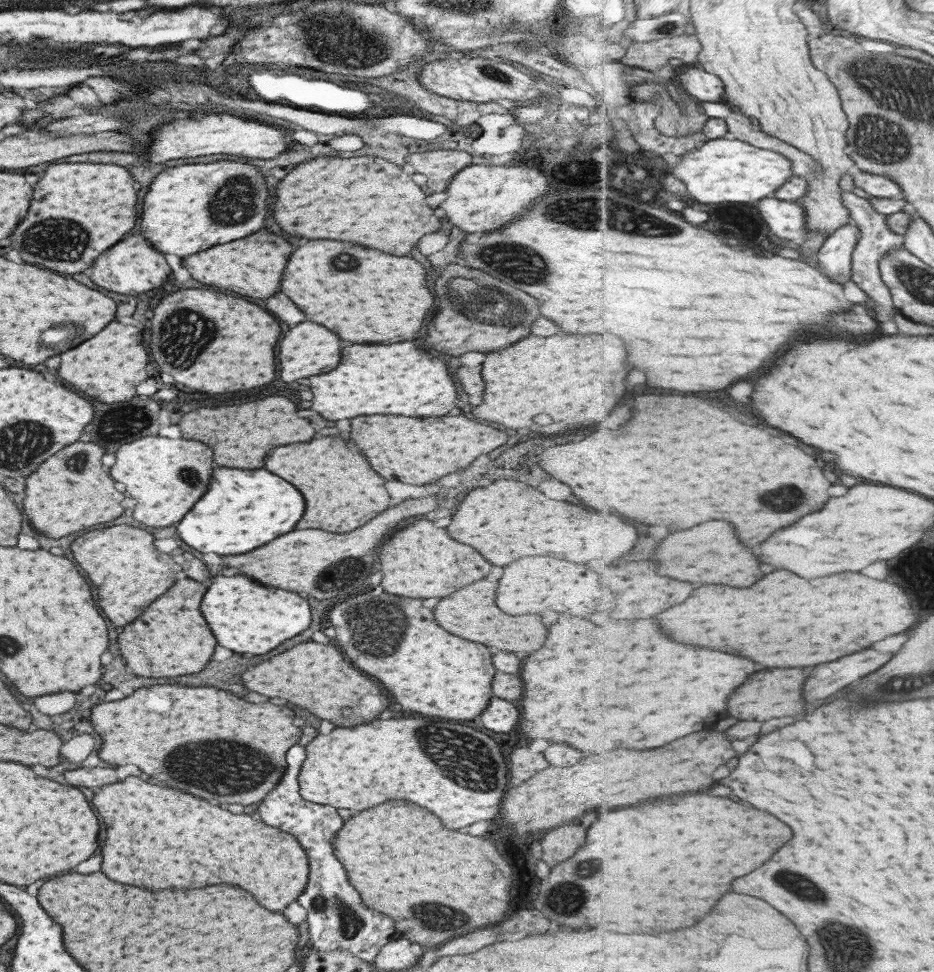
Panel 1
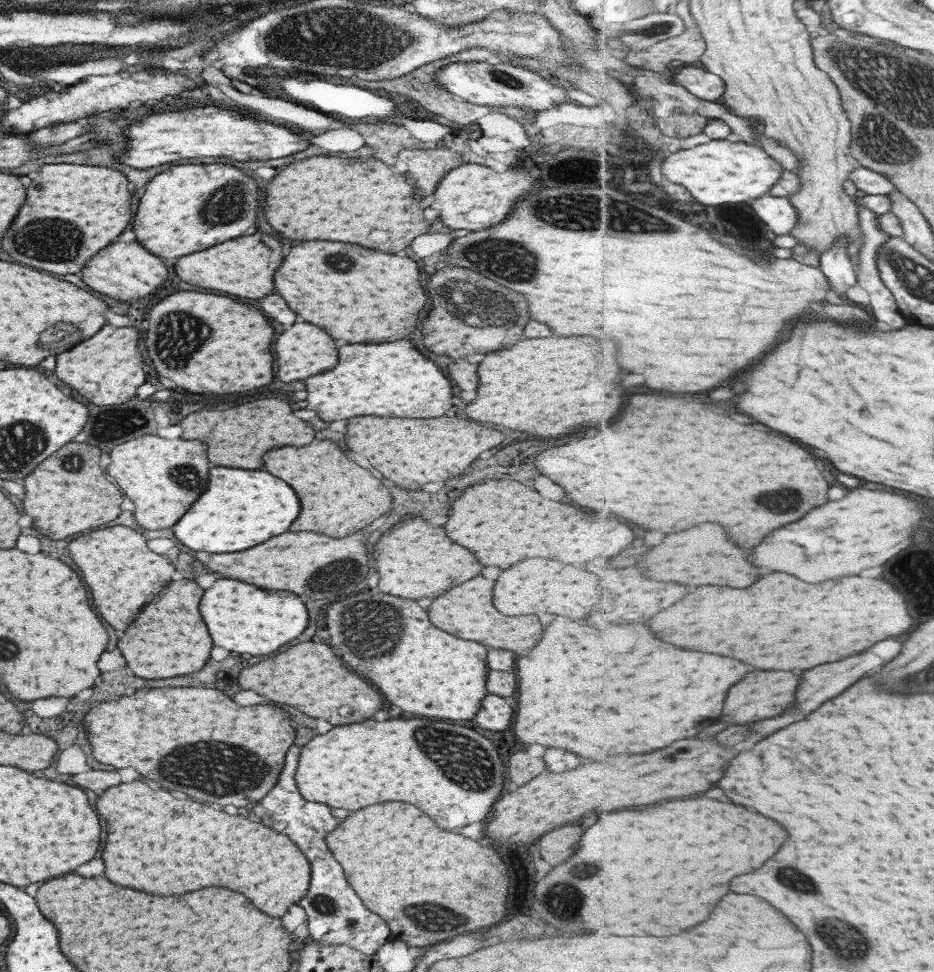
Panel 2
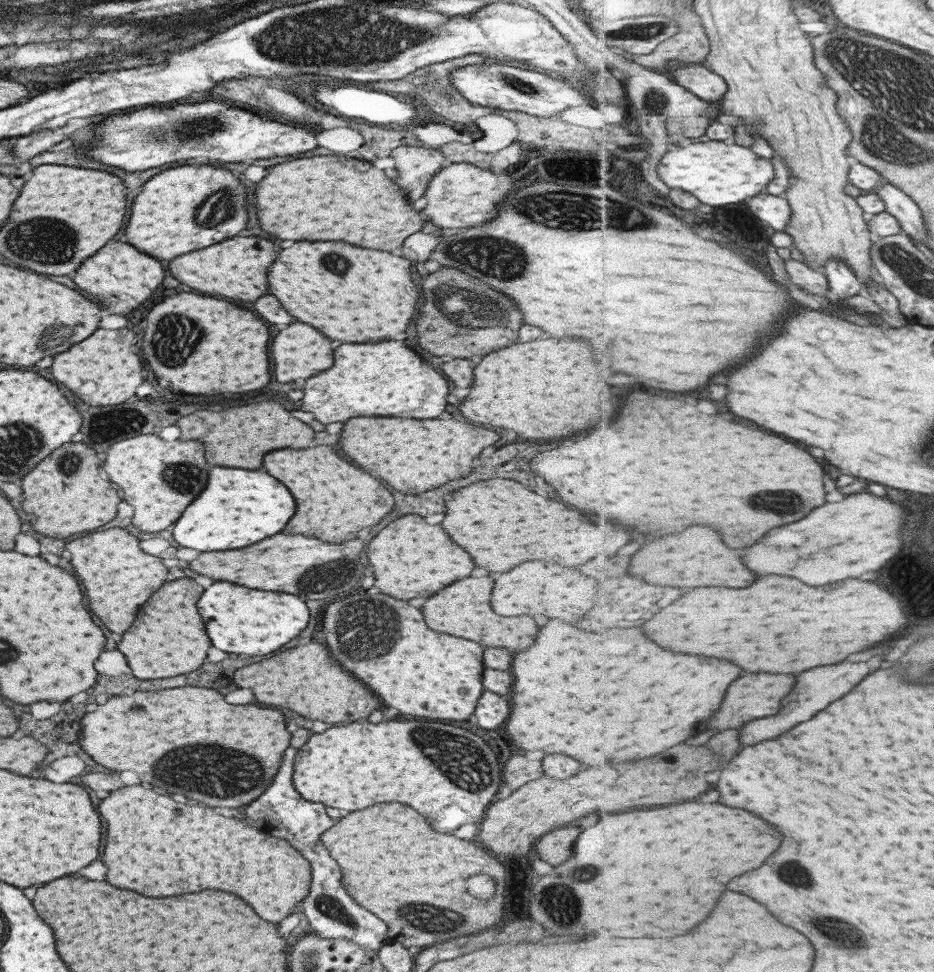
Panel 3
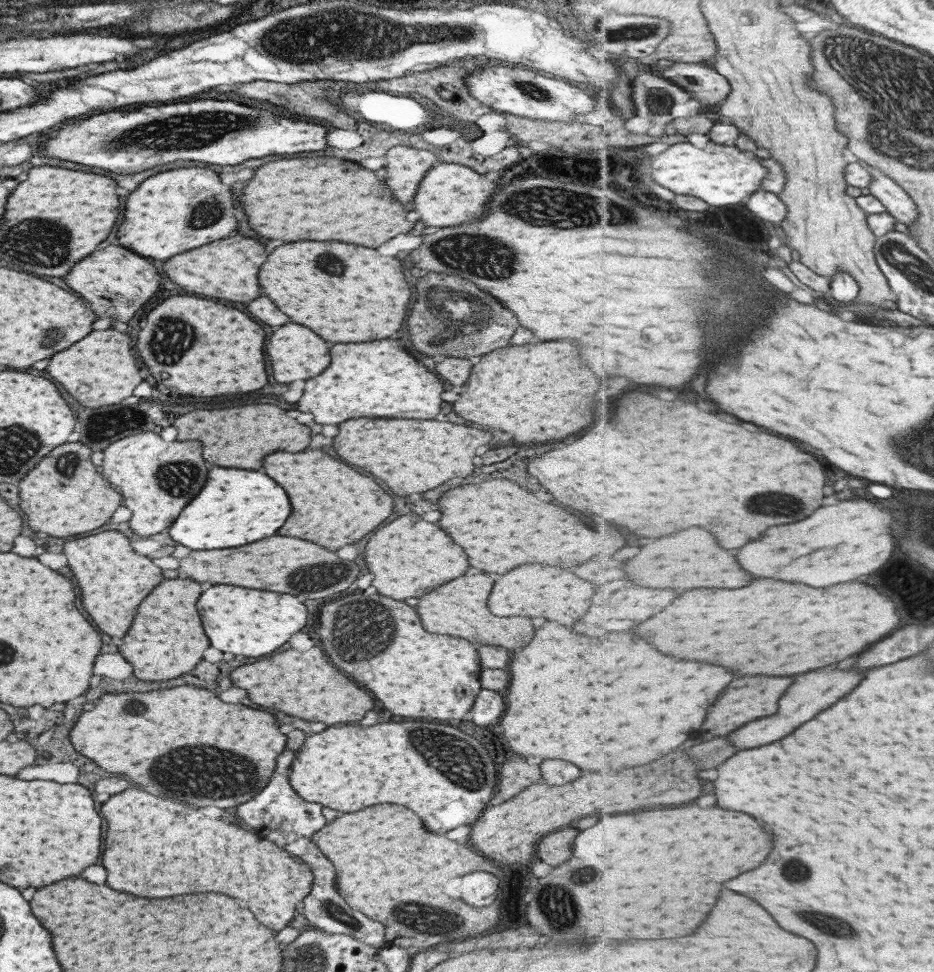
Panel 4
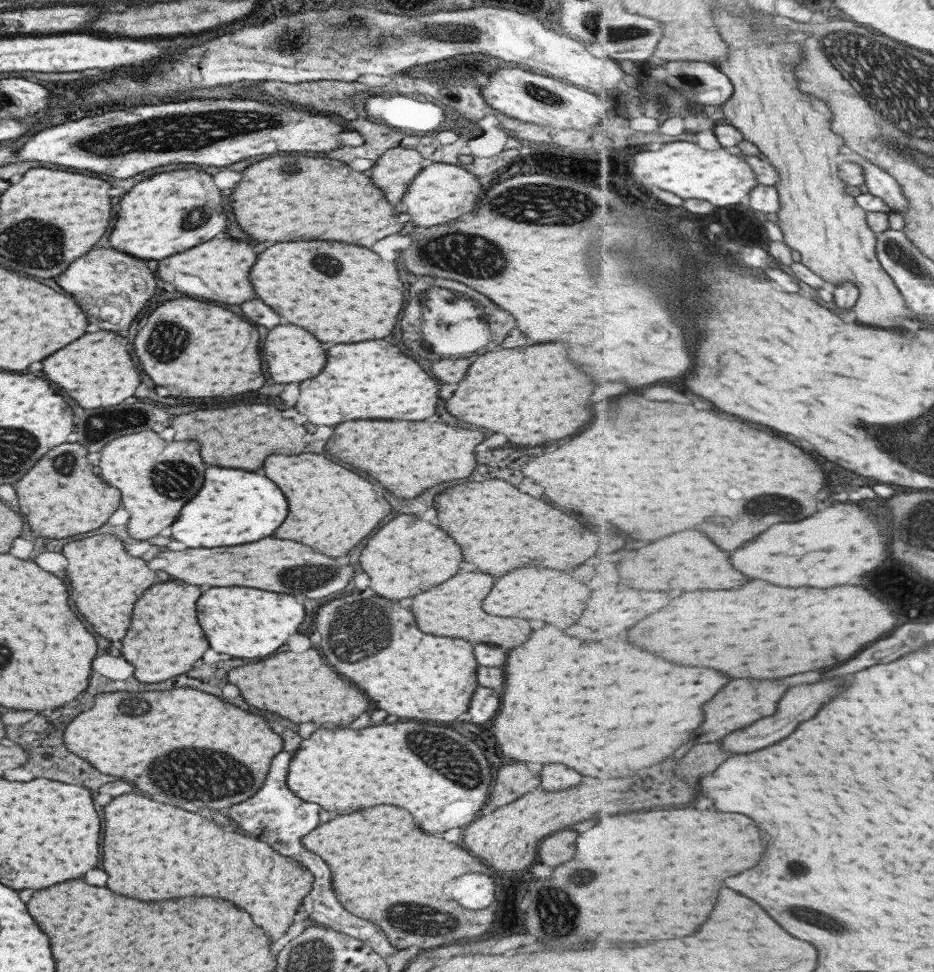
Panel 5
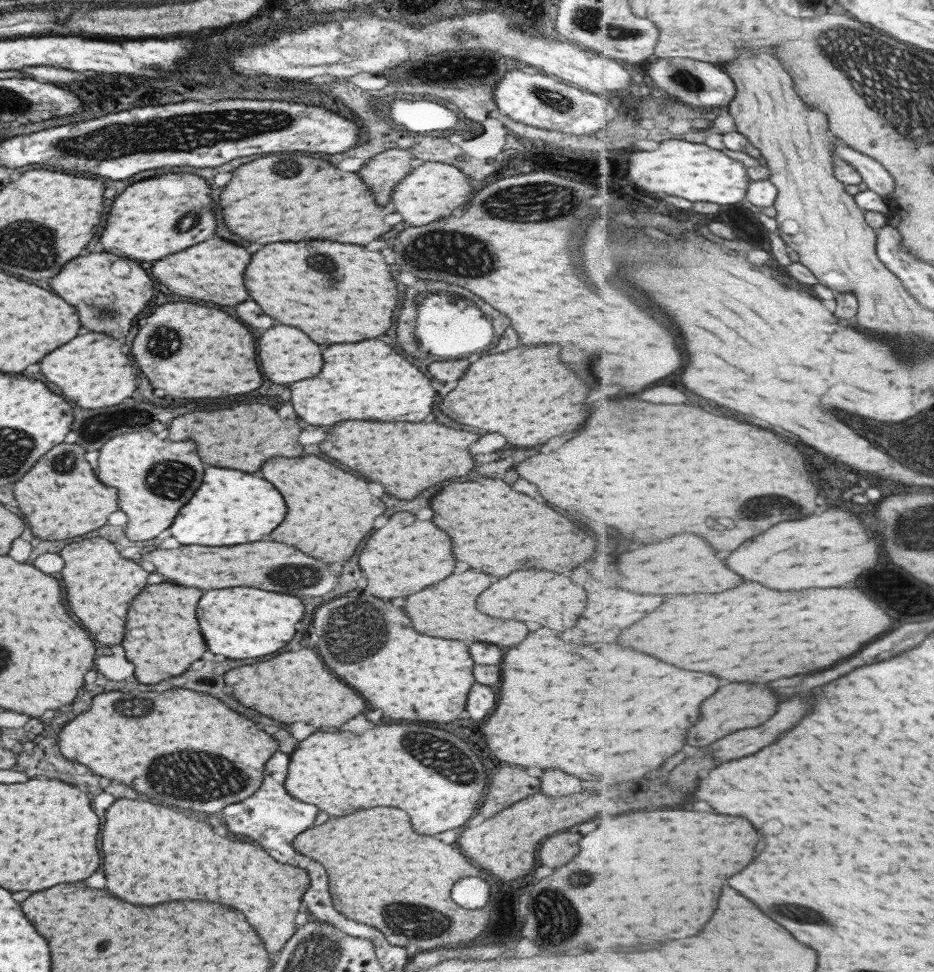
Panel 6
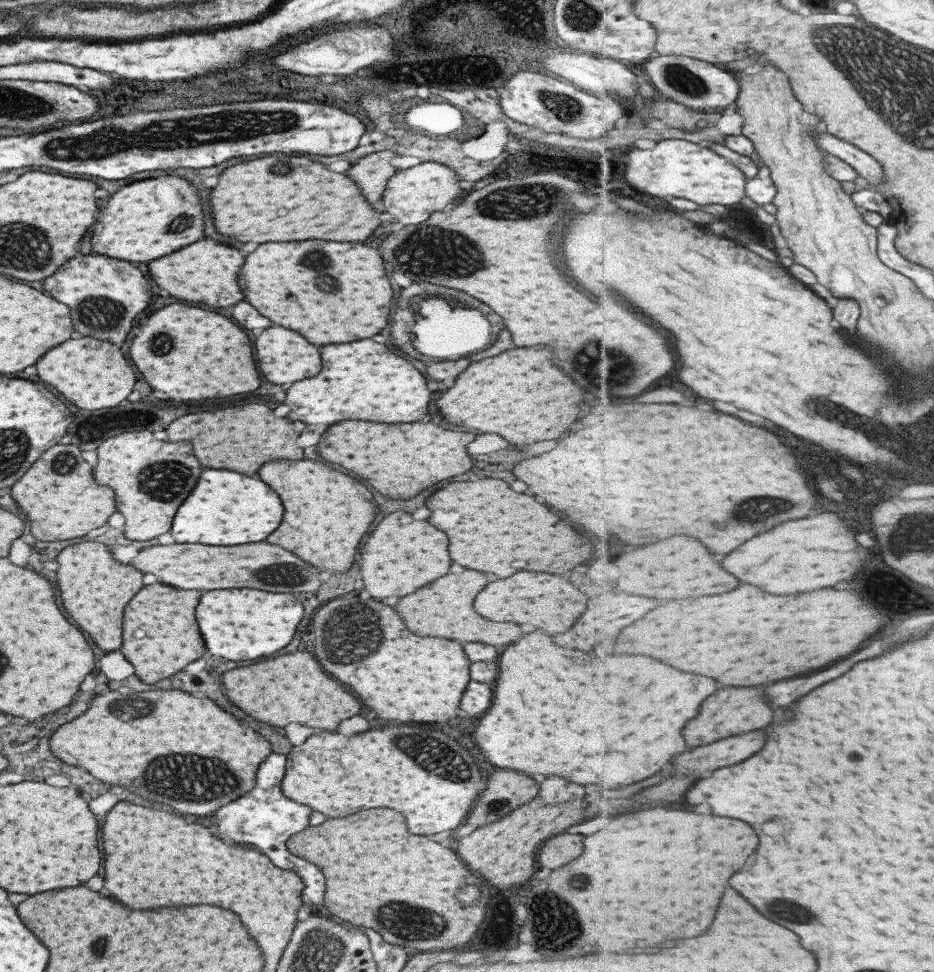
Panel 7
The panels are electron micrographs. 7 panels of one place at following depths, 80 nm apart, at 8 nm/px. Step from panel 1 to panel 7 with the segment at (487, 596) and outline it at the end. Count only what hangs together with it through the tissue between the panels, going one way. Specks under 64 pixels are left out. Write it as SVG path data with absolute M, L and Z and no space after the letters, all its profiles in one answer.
M475 570L445 574L443 578L437 578L427 586L421 586L419 590L399 598L395 610L403 620L405 628L415 636L441 636L461 642L485 642L491 646L511 644L521 636L521 628L517 624L493 624L491 620L485 620L479 614L475 614L471 608L475 594L483 590L483 586L489 582L487 578L487 574Z

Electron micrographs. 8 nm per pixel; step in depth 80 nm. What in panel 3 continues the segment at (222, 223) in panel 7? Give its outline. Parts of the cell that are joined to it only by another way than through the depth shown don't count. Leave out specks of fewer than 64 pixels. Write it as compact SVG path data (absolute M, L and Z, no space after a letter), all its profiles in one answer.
M313 156L269 166L263 178L263 198L259 200L259 196L257 182L251 200L259 228L279 240L341 240L355 246L391 250L423 224L417 212L405 204L403 192L383 176L383 170L371 168L371 164L361 160L347 162L347 158Z

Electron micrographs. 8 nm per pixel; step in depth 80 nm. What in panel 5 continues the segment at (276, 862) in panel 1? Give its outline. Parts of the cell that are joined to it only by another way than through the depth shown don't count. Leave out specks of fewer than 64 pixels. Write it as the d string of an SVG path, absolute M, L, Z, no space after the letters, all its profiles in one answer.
M121 794L103 808L103 856L101 866L107 874L107 888L115 894L135 900L167 900L181 896L217 896L243 908L255 926L259 926L269 940L281 938L291 926L293 915L300 910L302 898L311 888L311 874L291 858L275 851L257 838L223 832L209 820L181 808L153 802L137 794Z

